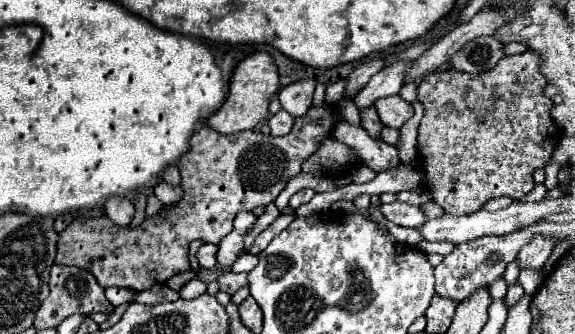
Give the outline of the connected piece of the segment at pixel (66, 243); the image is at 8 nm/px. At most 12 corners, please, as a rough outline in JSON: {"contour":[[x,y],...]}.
{"contour":[[311,106],[287,136],[201,124],[183,198],[137,228],[73,220],[57,264],[135,292],[189,270],[241,210],[273,202],[343,122]]}

